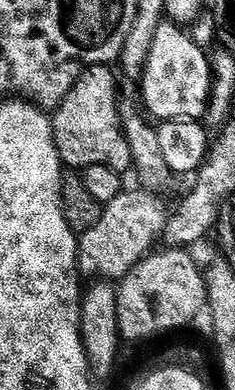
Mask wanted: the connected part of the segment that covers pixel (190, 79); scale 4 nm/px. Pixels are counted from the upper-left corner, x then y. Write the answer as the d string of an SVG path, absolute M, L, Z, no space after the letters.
M164 20L154 32L154 38L150 44L148 59L142 71L142 83L144 82L144 104L149 112L156 117L157 123L170 120L186 120L195 122L203 119L203 114L210 110L213 90L213 65L209 55L204 55L204 50L191 38L184 34L185 27L171 20Z

